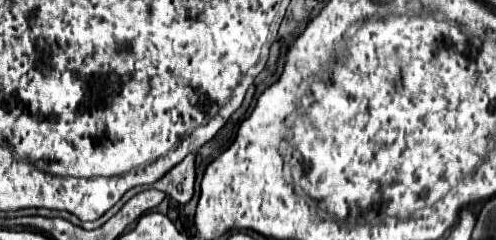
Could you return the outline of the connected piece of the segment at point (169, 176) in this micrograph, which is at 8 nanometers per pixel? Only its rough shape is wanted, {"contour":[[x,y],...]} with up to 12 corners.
{"contour":[[195,154],[151,186],[185,204],[193,196]]}

